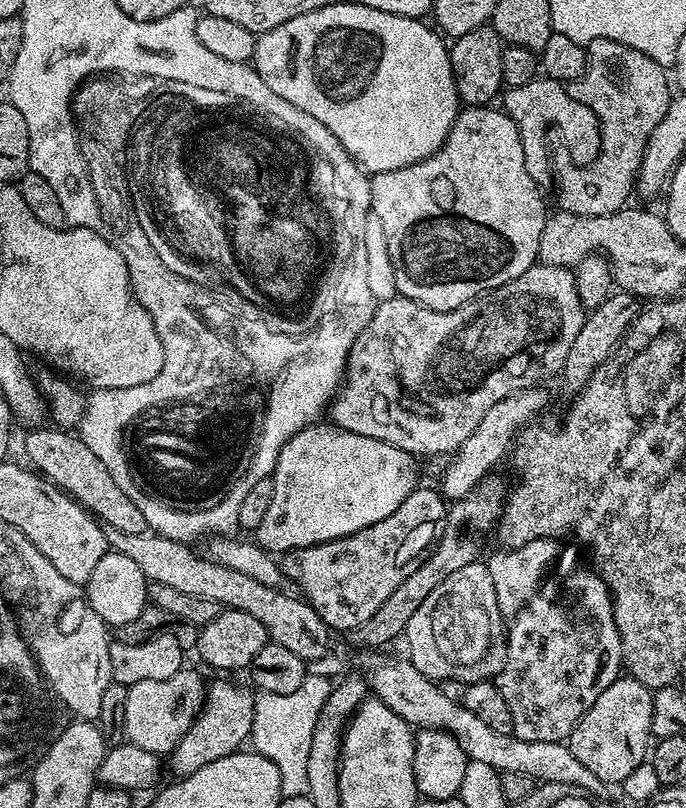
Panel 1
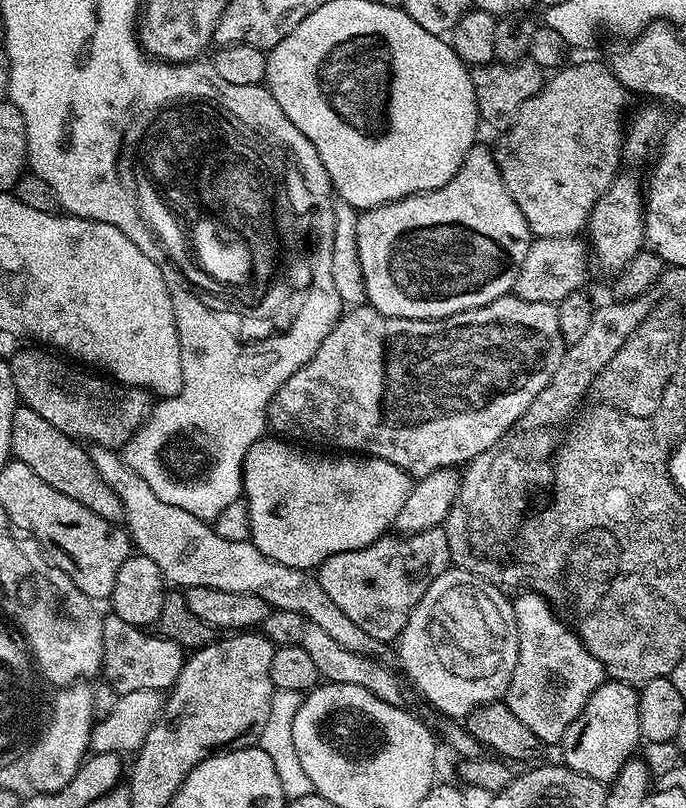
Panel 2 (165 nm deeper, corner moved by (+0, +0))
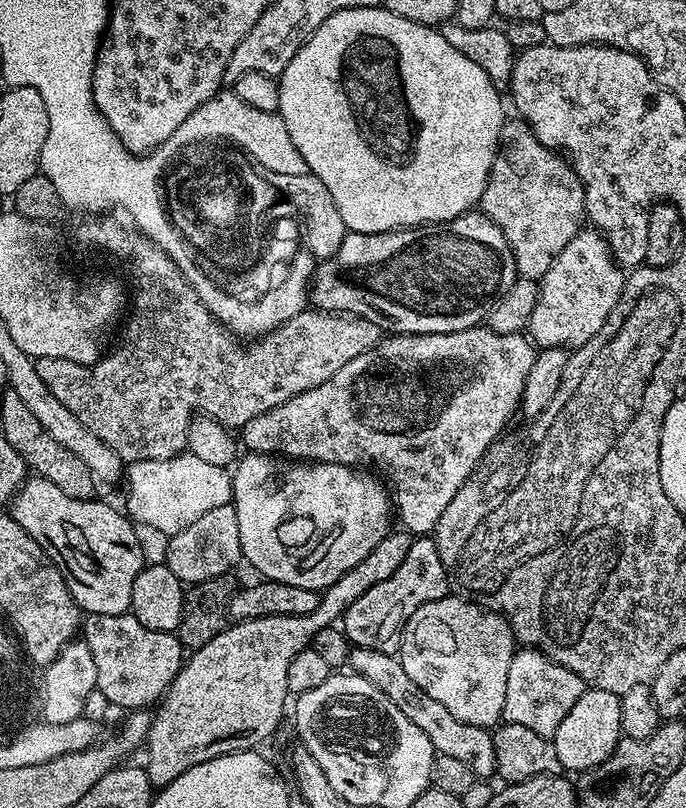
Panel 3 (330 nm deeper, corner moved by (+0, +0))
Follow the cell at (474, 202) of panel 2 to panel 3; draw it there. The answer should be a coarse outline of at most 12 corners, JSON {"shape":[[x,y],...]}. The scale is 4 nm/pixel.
{"shape":[[479,210],[349,232],[319,311],[396,334],[475,328],[518,279]]}

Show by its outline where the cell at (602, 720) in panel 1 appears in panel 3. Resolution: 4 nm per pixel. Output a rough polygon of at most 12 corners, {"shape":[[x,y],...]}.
{"shape":[[585,687],[550,737],[564,772],[606,762],[622,738],[620,696]]}

